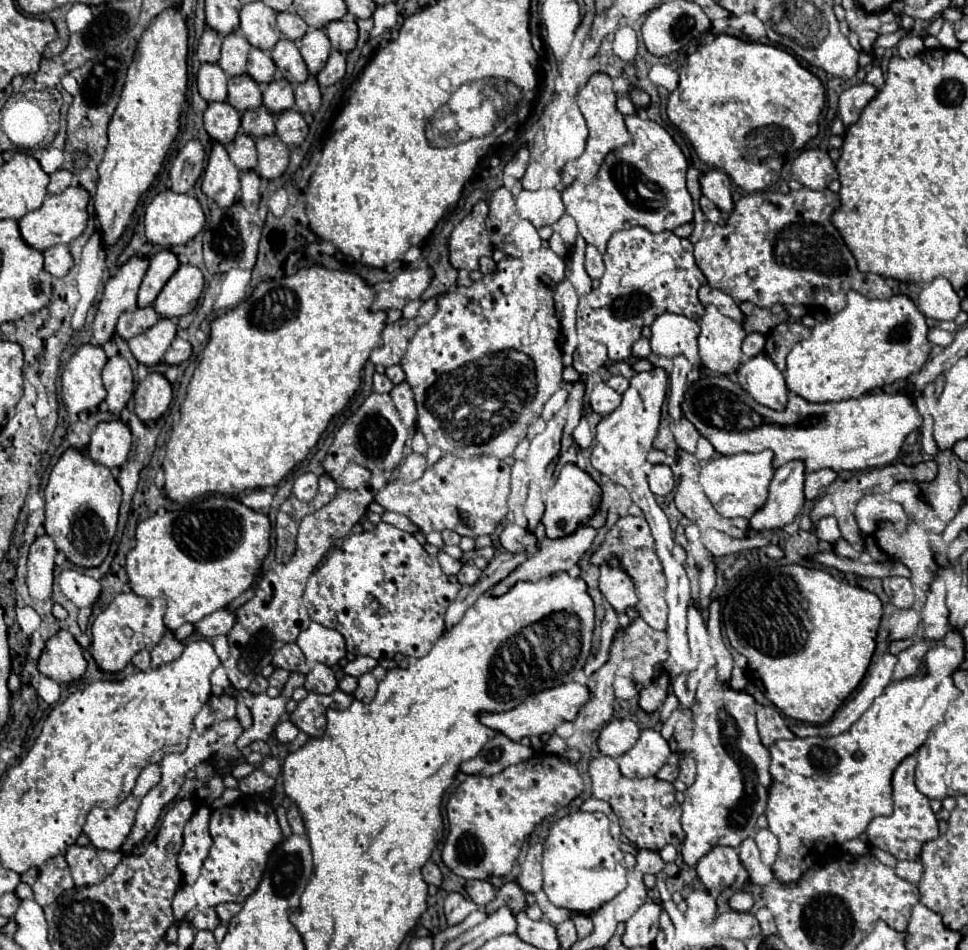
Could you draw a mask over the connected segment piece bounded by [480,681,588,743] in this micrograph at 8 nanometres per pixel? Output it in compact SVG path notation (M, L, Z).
M562 683L558 687L550 687L544 691L538 691L534 695L530 695L528 699L524 699L520 705L512 707L510 711L482 711L480 713L480 721L490 727L496 733L506 735L508 739L514 739L516 743L524 737L532 737L532 735L544 735L544 733L552 733L554 727L566 719L574 719L578 713L578 707L588 699L588 691L584 685L580 683Z

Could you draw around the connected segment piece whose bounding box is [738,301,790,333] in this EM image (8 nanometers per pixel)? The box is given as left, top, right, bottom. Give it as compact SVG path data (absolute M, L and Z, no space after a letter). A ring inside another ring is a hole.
M748 301L738 303L738 309L742 311L742 327L744 327L746 333L752 333L752 331L766 333L772 327L776 327L780 321L790 319L790 315L786 311L772 313L770 309L762 309L762 307L748 303Z

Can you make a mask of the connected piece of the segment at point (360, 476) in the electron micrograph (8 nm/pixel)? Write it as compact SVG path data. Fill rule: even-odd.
M348 465L344 475L348 475L348 483L346 483L348 489L356 489L358 485L362 485L362 483L366 483L370 479L370 471L360 467L360 465Z

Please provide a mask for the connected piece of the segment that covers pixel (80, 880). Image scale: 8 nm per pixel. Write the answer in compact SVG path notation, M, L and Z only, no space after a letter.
M72 845L66 851L66 861L70 865L70 873L76 887L94 885L102 881L114 865L120 861L120 851L100 851L96 847L78 847Z

